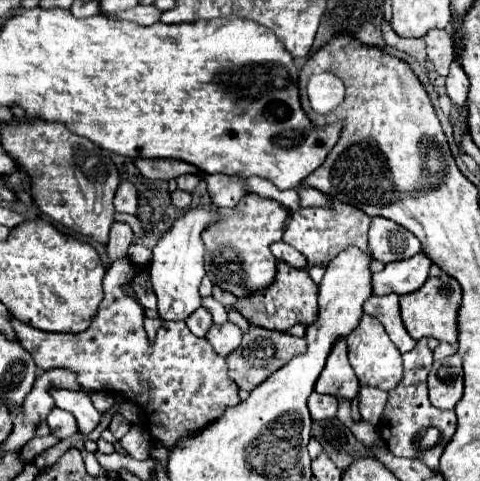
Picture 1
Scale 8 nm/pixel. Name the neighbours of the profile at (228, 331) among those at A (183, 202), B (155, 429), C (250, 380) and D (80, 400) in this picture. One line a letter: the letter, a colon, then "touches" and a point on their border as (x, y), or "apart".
A: apart
B: touches (213, 348)
C: touches (236, 346)
D: apart

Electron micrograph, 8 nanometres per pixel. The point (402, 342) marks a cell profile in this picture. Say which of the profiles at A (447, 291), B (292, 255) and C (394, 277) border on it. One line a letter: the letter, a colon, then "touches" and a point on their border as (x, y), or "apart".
A: touches (403, 321)
B: apart
C: touches (386, 294)

